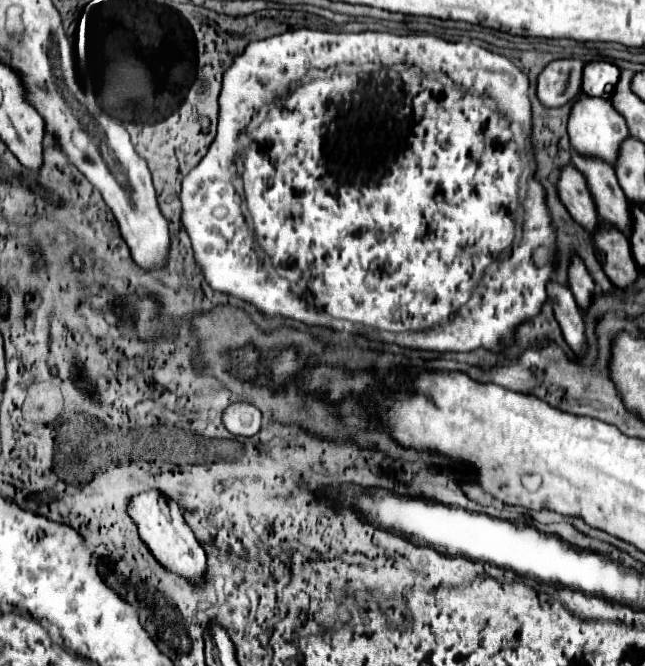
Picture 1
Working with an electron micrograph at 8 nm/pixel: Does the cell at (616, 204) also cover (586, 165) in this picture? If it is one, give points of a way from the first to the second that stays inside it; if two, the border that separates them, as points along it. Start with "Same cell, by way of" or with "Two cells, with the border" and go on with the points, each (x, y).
Same cell, by way of (597, 186)

